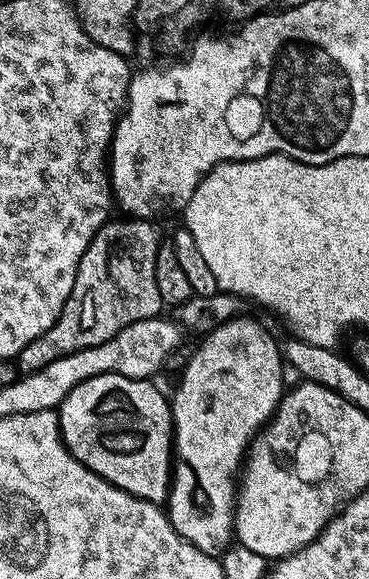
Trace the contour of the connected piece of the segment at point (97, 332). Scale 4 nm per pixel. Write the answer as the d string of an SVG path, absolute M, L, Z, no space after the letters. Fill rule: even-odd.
M130 217L124 221L110 220L99 228L87 252L83 252L83 260L79 260L75 284L71 296L67 296L63 304L63 312L59 312L55 324L51 324L47 332L31 340L17 355L18 371L30 374L64 354L95 348L95 344L111 340L123 332L123 328L162 313L159 288L155 288L155 256L163 238L152 221Z

